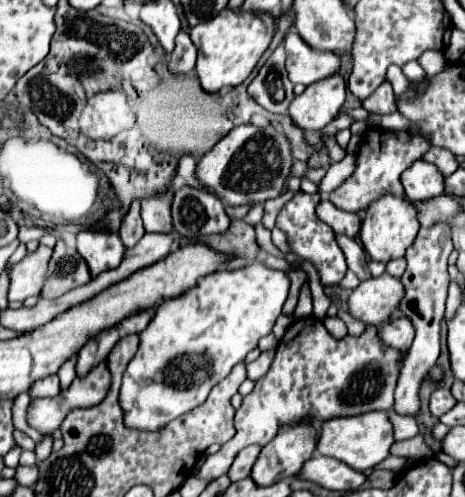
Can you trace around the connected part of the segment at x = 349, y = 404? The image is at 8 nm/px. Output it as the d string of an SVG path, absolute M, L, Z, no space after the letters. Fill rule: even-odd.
M315 317L295 319L277 345L275 359L257 383L255 389L243 397L235 415L237 435L227 441L219 453L209 455L195 475L213 481L229 471L235 455L247 445L265 447L277 435L277 425L291 425L293 421L315 419L327 421L333 417L361 415L367 411L387 411L393 407L393 391L399 379L399 351L385 347L377 339L377 329L367 327L361 337L333 339L323 321Z

